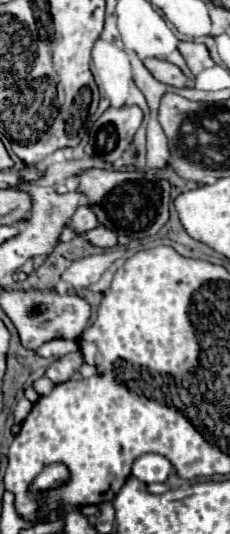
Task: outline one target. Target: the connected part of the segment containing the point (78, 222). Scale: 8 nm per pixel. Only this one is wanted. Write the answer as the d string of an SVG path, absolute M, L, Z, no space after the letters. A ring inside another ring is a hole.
M80 206L76 210L76 214L72 216L72 226L78 230L78 234L86 234L88 230L96 228L98 220L96 220L96 214L92 212L92 208L90 206Z

